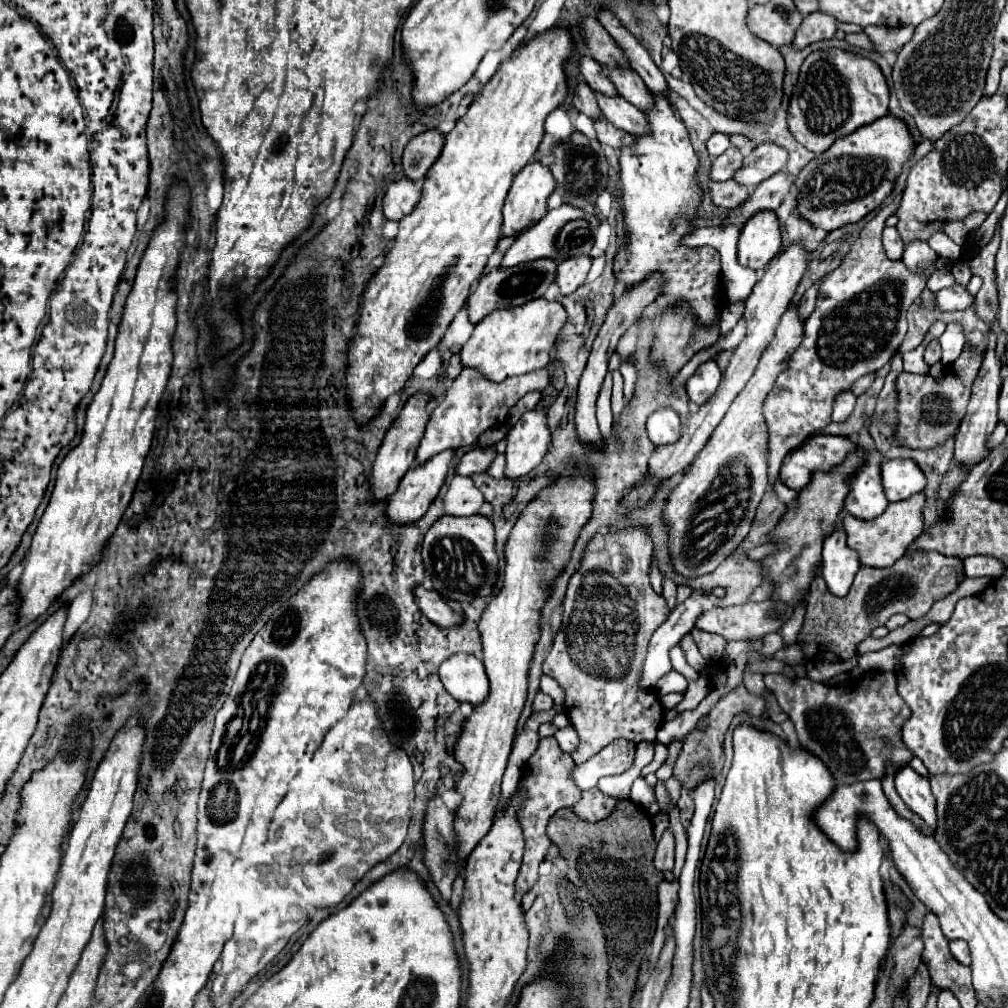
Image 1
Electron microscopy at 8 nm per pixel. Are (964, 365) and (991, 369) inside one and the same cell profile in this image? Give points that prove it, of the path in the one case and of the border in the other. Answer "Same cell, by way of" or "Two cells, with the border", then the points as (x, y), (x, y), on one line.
Two cells, with the border (955, 438), (955, 434), (964, 420), (972, 385), (980, 370), (983, 354)

